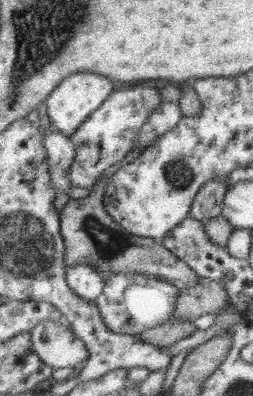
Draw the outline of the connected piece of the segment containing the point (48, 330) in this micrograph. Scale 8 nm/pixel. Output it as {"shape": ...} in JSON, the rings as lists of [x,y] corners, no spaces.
{"shape":[[[47,320],[41,322],[31,332],[33,352],[43,360],[46,367],[79,369],[90,356],[90,349],[86,343],[64,322]]]}

